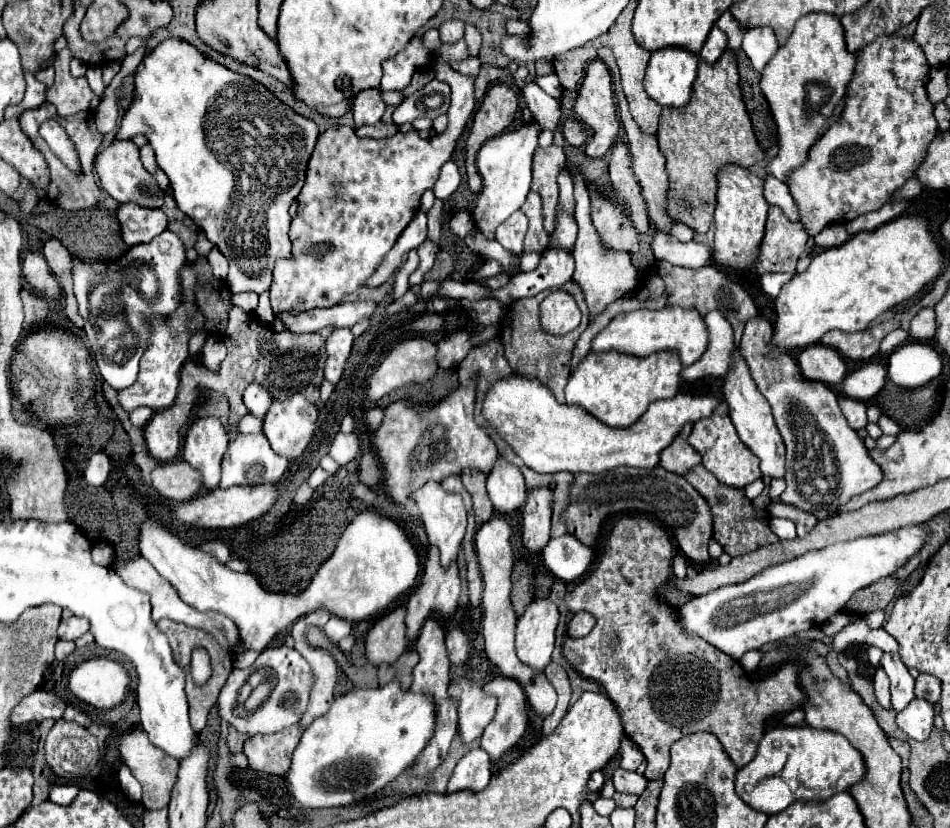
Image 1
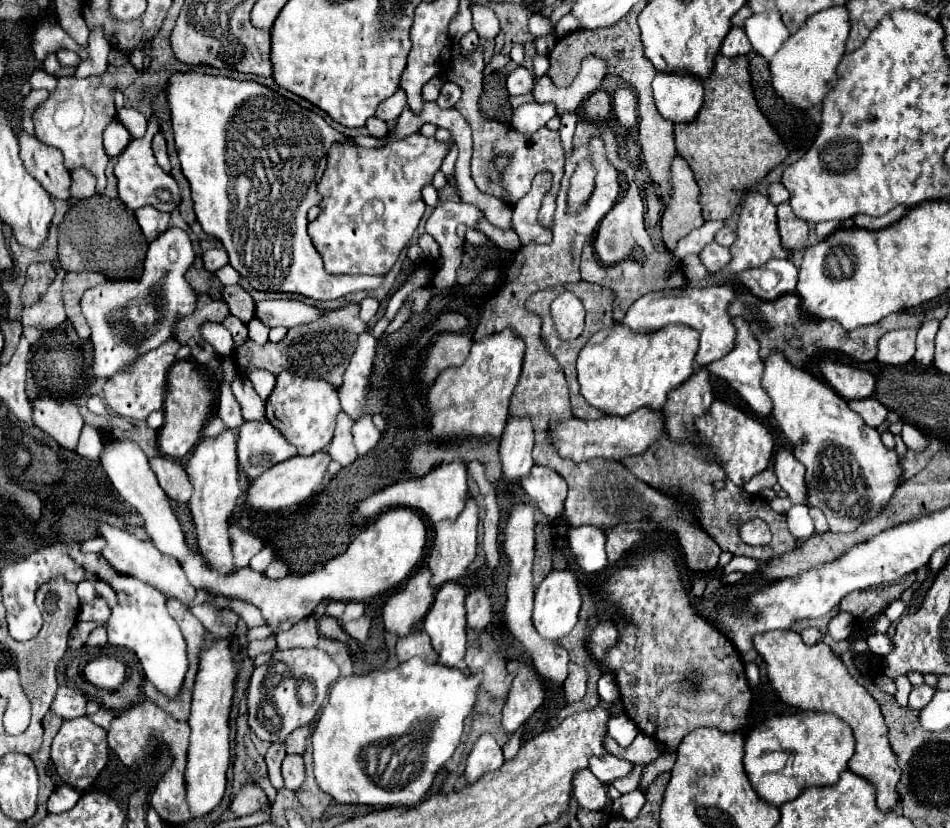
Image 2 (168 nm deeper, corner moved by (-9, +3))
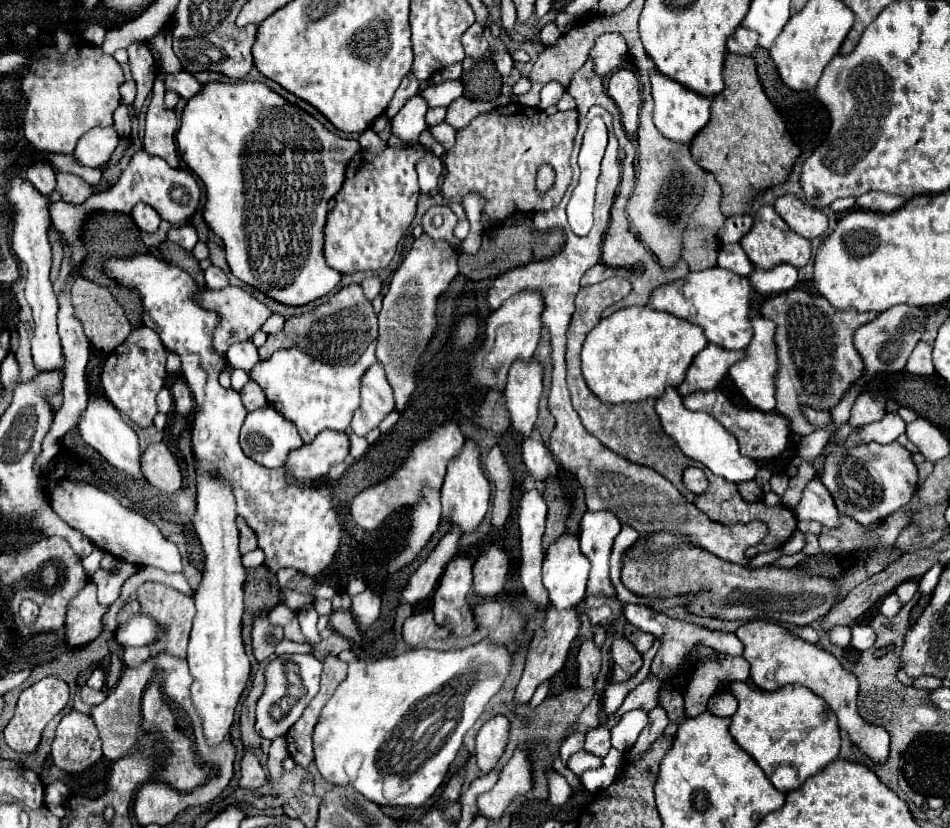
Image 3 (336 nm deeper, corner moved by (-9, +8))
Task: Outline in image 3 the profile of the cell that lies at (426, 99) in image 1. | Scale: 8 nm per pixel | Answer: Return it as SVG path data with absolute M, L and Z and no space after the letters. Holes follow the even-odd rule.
M443 81L439 85L429 85L423 89L429 107L449 107L457 97L463 95L461 81Z

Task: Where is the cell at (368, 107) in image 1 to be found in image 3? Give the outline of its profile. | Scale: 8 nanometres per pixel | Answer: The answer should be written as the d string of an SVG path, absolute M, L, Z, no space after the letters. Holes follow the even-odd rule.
M407 75L405 79L403 79L403 83L399 85L399 89L395 91L395 95L393 95L393 99L391 99L391 103L387 105L387 109L385 109L385 115L391 119L391 117L395 117L395 113L405 105L405 101L409 99L409 97L413 97L415 93L419 93L419 81L415 79L415 75Z

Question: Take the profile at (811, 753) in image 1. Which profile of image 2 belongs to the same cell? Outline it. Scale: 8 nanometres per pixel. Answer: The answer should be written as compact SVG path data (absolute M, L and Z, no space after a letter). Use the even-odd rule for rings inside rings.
M791 712L771 716L763 724L747 732L743 762L751 784L757 782L763 774L783 774L787 778L795 778L795 768L795 776L803 778L807 786L831 786L839 780L839 774L847 770L847 762L853 756L853 752L853 732L837 716L825 712Z

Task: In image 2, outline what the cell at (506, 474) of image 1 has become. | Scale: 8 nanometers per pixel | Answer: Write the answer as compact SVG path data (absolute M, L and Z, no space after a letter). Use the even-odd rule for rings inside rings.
M509 416L507 426L501 436L501 464L503 464L503 476L509 482L517 482L523 476L529 474L533 466L531 448L533 448L533 428L531 420L527 416L517 418Z

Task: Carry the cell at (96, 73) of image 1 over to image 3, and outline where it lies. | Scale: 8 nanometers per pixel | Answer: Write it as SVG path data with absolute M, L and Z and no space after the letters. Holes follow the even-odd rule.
M121 103L117 109L115 109L115 113L113 113L113 127L115 127L115 131L125 139L127 135L129 135L129 131L131 131L131 119L129 119L129 111L127 111L127 107Z

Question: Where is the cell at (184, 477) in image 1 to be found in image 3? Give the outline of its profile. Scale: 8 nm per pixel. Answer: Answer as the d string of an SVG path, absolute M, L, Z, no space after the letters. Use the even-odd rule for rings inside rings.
M155 443L145 449L143 473L145 473L145 479L153 487L157 487L165 493L175 493L183 483L181 469L165 443Z

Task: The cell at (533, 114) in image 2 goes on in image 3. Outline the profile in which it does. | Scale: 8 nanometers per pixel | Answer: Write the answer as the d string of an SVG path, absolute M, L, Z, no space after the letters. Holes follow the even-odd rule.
M547 83L547 87L541 89L541 101L539 101L539 107L537 109L545 111L547 107L557 105L557 101L561 99L563 93L565 93L565 87L561 87L559 83Z

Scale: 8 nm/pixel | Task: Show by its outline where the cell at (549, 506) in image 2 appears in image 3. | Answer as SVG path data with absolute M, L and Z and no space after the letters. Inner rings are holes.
M537 431L523 441L523 463L535 481L547 481L559 473L559 465Z

